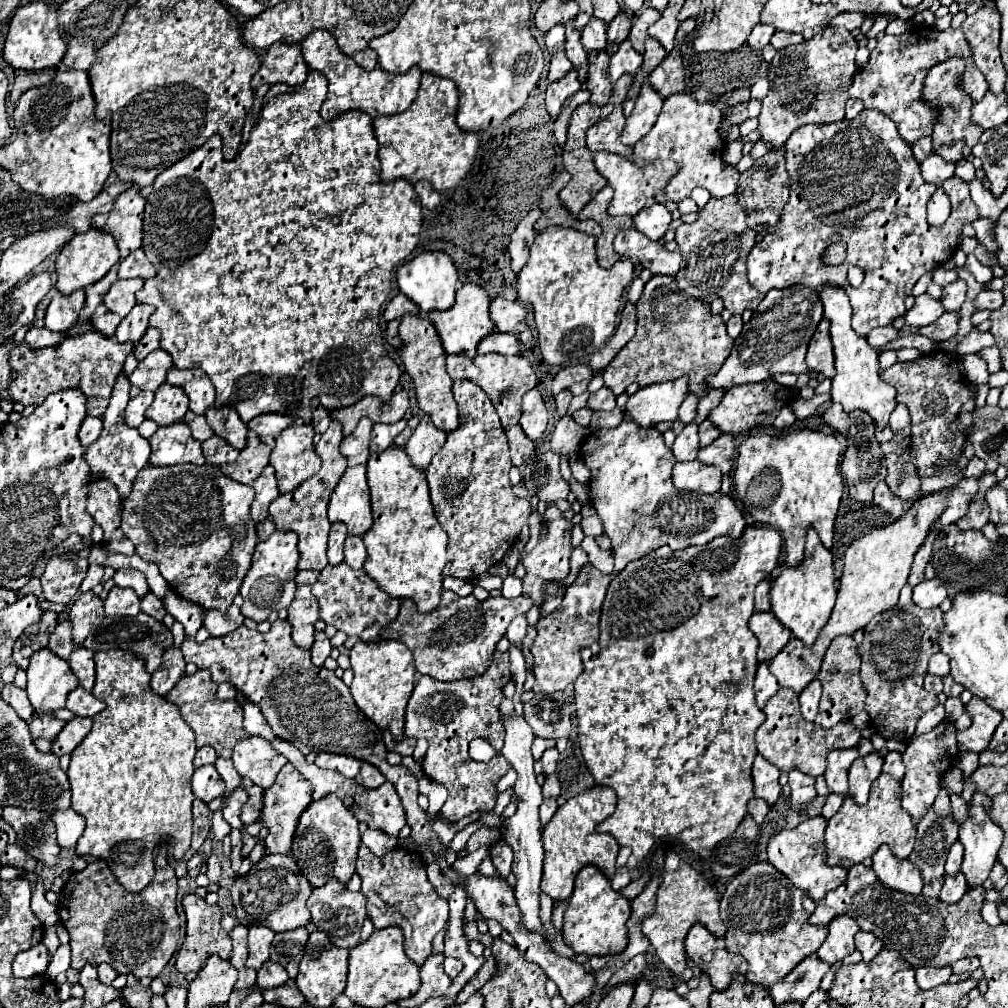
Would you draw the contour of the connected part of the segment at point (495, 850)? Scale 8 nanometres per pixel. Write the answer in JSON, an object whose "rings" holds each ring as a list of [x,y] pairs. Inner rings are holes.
{"rings":[[[499,842],[497,846],[491,848],[491,858],[493,858],[493,866],[497,870],[497,874],[501,878],[507,878],[511,874],[511,864],[513,864],[513,850],[505,844]]]}

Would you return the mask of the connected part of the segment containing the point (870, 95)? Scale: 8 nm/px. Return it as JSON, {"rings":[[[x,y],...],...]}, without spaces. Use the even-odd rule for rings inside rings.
{"rings":[[[911,28],[901,36],[879,38],[879,44],[871,52],[869,62],[861,66],[859,72],[855,74],[855,80],[849,88],[849,96],[863,100],[865,108],[875,108],[887,114],[897,124],[901,138],[907,144],[913,144],[915,140],[929,136],[931,126],[935,124],[935,110],[931,110],[931,106],[927,106],[927,102],[919,98],[919,90],[923,88],[923,78],[927,76],[927,70],[935,66],[935,62],[943,62],[943,58],[951,58],[951,54],[959,54],[967,62],[967,74],[963,76],[963,86],[967,86],[967,92],[971,94],[973,102],[979,102],[989,90],[989,86],[985,82],[985,76],[973,62],[971,46],[961,28],[947,28],[943,32],[935,28],[929,30]]]}

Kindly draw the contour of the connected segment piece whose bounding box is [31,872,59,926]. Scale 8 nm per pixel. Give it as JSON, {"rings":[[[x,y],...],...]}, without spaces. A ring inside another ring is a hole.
{"rings":[[[37,872],[33,874],[37,877],[37,883],[31,895],[31,909],[43,925],[51,926],[59,920],[58,906],[47,901],[41,878]]]}

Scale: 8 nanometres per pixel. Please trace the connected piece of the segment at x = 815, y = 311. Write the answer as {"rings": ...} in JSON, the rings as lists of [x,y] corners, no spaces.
{"rings":[[[807,286],[769,290],[763,302],[753,312],[753,318],[743,326],[743,332],[735,338],[735,346],[723,368],[717,374],[705,378],[707,388],[703,394],[707,394],[713,388],[727,392],[733,386],[761,382],[777,372],[791,372],[791,374],[809,372],[805,364],[805,352],[813,336],[813,328],[817,328],[821,318],[823,318],[823,304],[815,290]]]}

